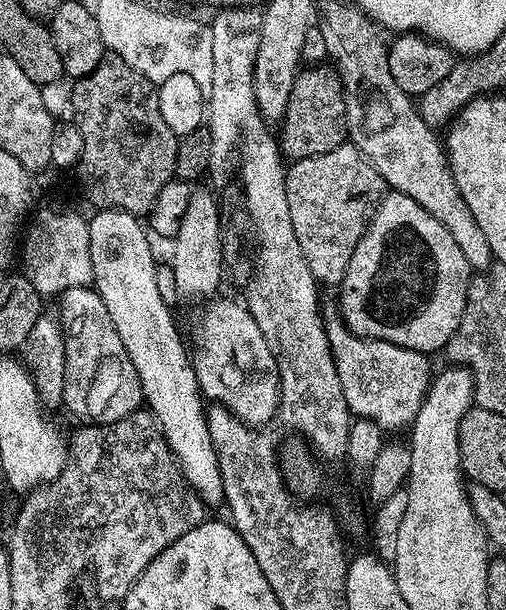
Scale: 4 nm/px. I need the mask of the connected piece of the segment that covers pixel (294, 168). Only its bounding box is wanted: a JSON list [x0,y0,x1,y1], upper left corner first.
[286,143,387,287]

